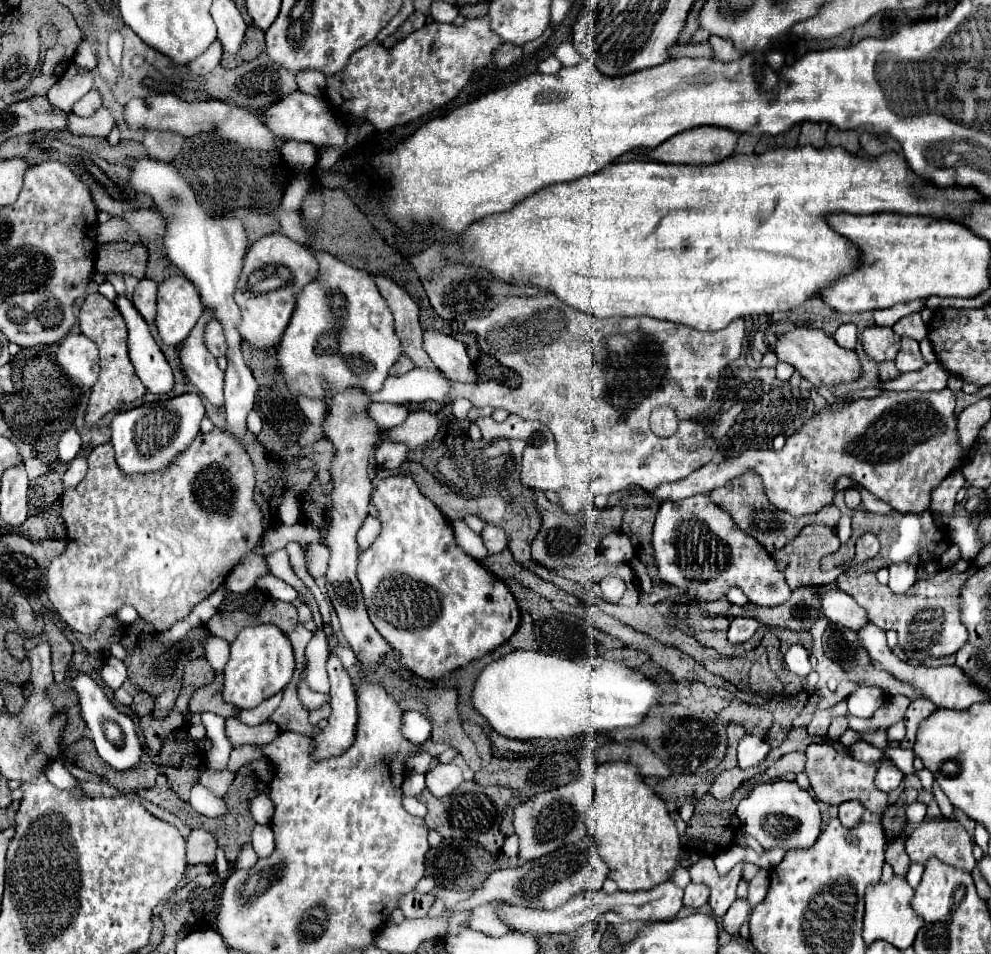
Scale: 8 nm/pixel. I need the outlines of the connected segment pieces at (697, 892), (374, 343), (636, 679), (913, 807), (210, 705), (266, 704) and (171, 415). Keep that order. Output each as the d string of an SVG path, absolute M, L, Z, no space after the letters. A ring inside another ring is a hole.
M690 882L690 885L684 889L684 905L686 905L686 907L698 909L708 902L709 896L709 887L704 884Z
M316 253L316 259L320 263L320 277L298 295L298 307L278 347L278 363L284 381L292 395L300 391L310 399L324 399L324 381L328 381L336 391L362 387L366 393L374 393L388 377L388 369L402 355L390 307L378 293L374 277L366 271L354 269L326 253ZM334 291L346 297L346 315L338 329L338 343L336 347L330 347L322 343L324 335L334 325L332 315L324 313L324 293Z
M516 649L482 669L478 675L470 703L472 707L504 737L510 739L568 739L572 735L610 731L618 727L632 727L644 721L650 707L658 705L660 687L646 679L642 673L626 667L624 663L606 661L602 657L594 659L562 659L556 655L546 655L540 651Z
M914 801L906 807L906 819L910 823L922 823L926 817L926 805L922 805L920 801Z
M216 674L210 685L198 689L190 699L190 713L213 712L222 717L236 717L238 707L226 703L222 697L223 674Z
M280 691L280 695L274 695L274 697L266 699L266 701L262 701L256 709L240 711L238 719L240 719L242 723L246 723L246 725L260 725L260 723L264 723L264 721L268 719L268 715L278 707L278 701L282 699L282 695L284 695L284 691Z
M184 393L166 401L144 403L136 409L118 413L112 419L112 445L116 451L118 467L126 475L152 473L166 469L178 453L182 453L188 443L200 433L200 421L204 417L204 405L196 393Z

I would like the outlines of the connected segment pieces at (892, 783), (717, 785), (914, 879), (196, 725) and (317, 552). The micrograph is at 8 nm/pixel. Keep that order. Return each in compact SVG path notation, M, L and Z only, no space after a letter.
M884 759L880 765L878 765L878 775L876 775L876 787L884 793L892 791L892 789L898 789L900 785L900 769L890 761L890 759Z
M734 767L734 769L722 771L722 773L718 773L716 779L712 781L710 793L712 793L716 799L726 799L726 797L730 797L730 795L738 789L738 785L740 785L742 781L746 781L746 773L744 773L742 769Z
M912 863L912 865L910 865L906 879L908 879L908 883L910 883L912 889L918 887L918 883L920 883L920 879L922 879L922 873L924 873L924 867L922 867L922 865L918 865L918 863Z
M192 715L190 723L188 723L188 733L192 739L204 739L204 725L200 721L200 715Z
M314 543L306 551L306 571L312 579L320 579L326 573L326 563L328 563L328 549Z

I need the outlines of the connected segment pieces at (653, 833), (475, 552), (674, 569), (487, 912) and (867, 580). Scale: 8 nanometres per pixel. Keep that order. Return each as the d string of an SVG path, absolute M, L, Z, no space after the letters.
M604 763L596 767L586 825L598 855L610 865L610 879L622 891L648 891L668 881L678 867L682 843L676 825L664 801L640 779L630 763Z
M454 521L452 527L454 527L456 543L458 543L458 547L460 547L464 553L468 553L470 557L474 557L476 561L484 561L484 559L490 555L490 553L486 551L486 547L484 547L482 539L480 539L464 521Z
M694 495L676 503L664 501L656 515L652 545L654 545L654 559L660 571L660 579L692 595L704 597L708 601L724 597L730 587L740 587L754 605L774 607L774 605L784 603L792 593L784 581L784 575L776 569L774 559L764 551L764 547L754 537L738 529L738 525L732 523L732 517L720 507L716 507L708 499L708 495Z
M498 901L482 905L482 907L476 907L468 925L474 931L482 931L482 933L486 933L490 937L502 937L504 933L508 933L508 927L496 915L496 903Z
M952 567L940 569L932 579L916 581L906 593L896 595L888 585L880 585L874 573L862 573L860 577L848 577L840 573L836 577L836 587L854 597L858 605L866 609L868 621L878 625L882 631L894 629L898 633L898 645L908 655L908 659L924 661L926 657L954 655L968 639L968 631L960 621L958 613L958 587L960 577L952 573Z

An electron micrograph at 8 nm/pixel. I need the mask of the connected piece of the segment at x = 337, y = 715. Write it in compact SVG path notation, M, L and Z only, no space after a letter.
M330 653L328 657L328 677L330 677L330 705L332 705L332 715L328 719L328 725L314 735L314 749L312 755L316 759L330 759L330 757L338 757L342 755L342 751L346 751L346 747L350 747L350 743L354 743L354 727L358 727L358 703L356 703L356 691L354 685L350 681L350 675L346 673L346 669L342 667L340 659L336 655Z

